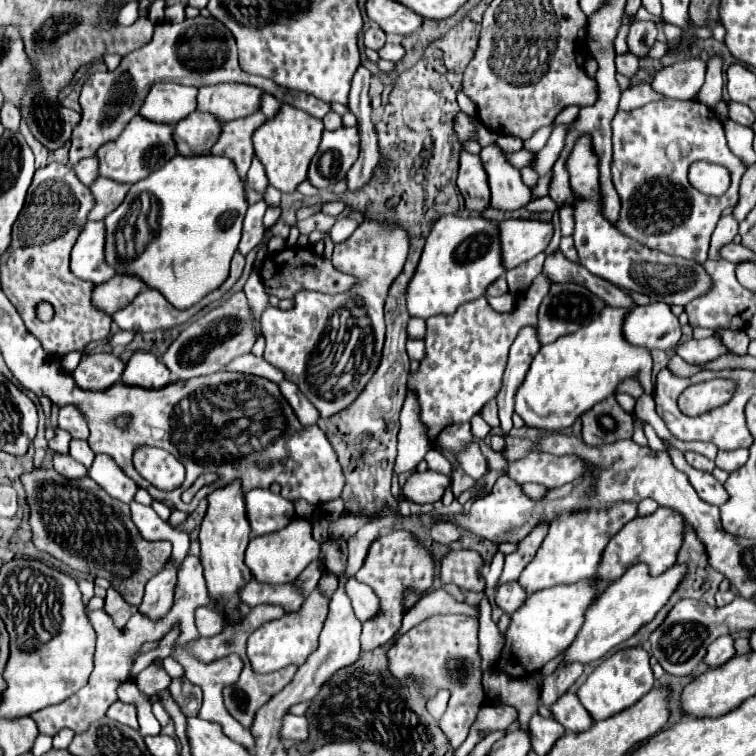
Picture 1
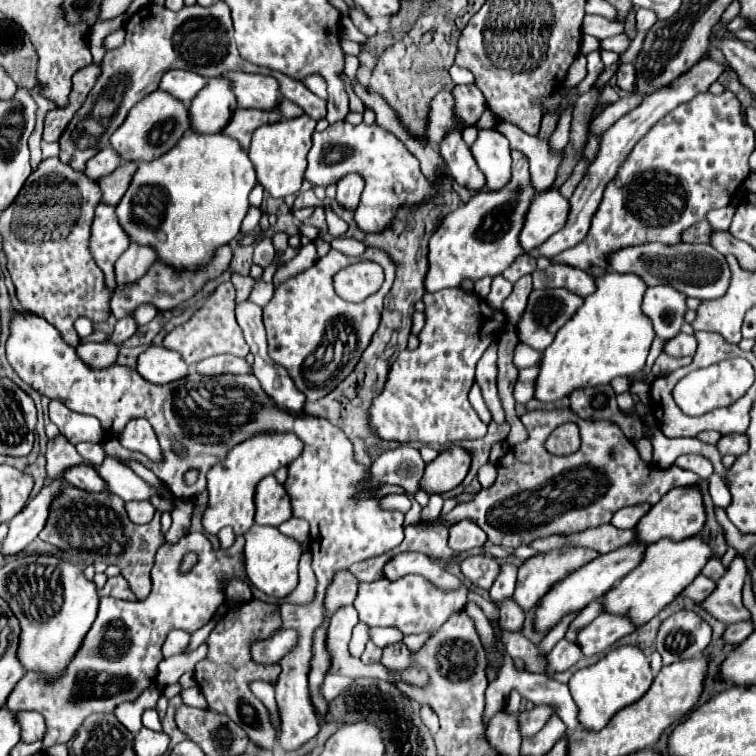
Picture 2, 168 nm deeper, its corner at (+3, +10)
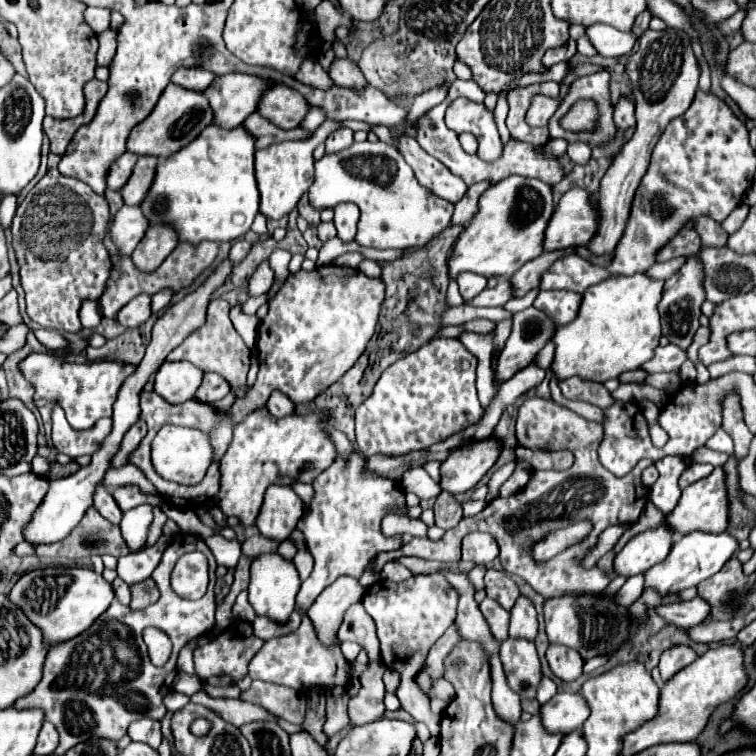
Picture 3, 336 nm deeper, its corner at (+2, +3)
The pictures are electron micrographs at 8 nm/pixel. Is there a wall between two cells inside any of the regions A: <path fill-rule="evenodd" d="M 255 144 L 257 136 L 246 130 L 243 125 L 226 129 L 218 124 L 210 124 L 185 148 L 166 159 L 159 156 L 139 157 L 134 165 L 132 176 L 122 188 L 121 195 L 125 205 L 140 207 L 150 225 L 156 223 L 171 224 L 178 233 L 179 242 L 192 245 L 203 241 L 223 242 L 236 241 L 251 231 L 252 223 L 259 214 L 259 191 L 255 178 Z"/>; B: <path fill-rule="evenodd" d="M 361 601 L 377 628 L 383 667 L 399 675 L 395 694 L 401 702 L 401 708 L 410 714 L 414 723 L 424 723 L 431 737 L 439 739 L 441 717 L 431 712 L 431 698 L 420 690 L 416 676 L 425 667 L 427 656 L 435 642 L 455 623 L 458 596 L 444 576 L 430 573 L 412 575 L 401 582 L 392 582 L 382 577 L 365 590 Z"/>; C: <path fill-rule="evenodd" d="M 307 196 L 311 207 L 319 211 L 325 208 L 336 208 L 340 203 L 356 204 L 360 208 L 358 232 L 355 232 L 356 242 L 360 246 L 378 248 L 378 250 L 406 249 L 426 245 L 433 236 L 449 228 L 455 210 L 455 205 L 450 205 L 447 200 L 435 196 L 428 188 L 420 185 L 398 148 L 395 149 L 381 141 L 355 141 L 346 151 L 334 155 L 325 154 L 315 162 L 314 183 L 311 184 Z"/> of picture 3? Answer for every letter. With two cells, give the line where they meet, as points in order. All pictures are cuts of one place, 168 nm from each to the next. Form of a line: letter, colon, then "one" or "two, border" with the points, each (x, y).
A: two, border (159, 159), (152, 183), (139, 206)
B: one
C: one

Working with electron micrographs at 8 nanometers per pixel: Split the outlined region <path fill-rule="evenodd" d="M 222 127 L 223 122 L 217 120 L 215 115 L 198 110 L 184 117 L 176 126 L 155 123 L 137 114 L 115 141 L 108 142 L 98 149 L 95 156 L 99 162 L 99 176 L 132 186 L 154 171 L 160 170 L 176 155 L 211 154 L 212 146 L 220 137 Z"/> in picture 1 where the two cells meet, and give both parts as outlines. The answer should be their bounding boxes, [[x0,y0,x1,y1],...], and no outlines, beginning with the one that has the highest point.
[[173,110,223,156],[95,114,179,186]]

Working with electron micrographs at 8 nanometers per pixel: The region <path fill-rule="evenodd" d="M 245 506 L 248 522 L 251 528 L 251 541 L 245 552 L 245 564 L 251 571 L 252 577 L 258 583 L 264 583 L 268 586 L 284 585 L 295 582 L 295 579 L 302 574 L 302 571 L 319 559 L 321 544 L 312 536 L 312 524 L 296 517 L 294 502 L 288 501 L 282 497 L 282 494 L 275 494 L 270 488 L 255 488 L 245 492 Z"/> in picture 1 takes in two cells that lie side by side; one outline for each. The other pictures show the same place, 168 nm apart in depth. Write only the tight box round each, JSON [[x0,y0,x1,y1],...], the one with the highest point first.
[[245,488,296,536],[245,518,321,586]]

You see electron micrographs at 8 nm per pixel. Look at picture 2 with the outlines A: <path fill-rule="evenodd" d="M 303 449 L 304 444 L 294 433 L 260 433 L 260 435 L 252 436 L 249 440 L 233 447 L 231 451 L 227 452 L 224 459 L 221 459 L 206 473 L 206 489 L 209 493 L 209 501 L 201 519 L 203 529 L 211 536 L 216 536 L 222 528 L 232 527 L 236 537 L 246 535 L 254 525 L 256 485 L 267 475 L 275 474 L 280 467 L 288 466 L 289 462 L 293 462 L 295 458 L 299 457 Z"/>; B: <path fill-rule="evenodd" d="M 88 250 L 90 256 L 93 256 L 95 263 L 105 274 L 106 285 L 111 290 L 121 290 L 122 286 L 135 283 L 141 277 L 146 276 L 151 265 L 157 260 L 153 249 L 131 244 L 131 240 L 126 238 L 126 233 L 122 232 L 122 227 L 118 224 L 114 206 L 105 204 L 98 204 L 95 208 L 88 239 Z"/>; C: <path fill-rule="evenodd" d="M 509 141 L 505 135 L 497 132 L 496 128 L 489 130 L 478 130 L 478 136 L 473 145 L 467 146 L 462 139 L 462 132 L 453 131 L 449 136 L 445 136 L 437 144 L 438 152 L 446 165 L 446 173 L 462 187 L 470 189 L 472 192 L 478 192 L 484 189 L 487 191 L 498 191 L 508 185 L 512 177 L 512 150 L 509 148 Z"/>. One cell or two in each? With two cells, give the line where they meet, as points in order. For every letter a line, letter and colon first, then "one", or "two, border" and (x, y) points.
A: one
B: two, border (130, 243), (114, 262), (113, 273), (116, 288)
C: two, border (470, 146), (470, 153), (483, 175), (486, 188)

